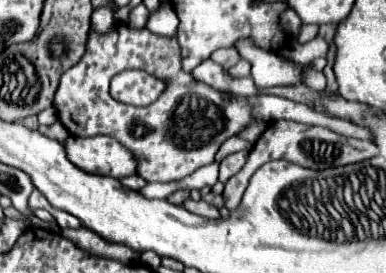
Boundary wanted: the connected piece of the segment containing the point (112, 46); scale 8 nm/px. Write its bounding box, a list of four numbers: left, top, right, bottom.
[54,24,252,182]

